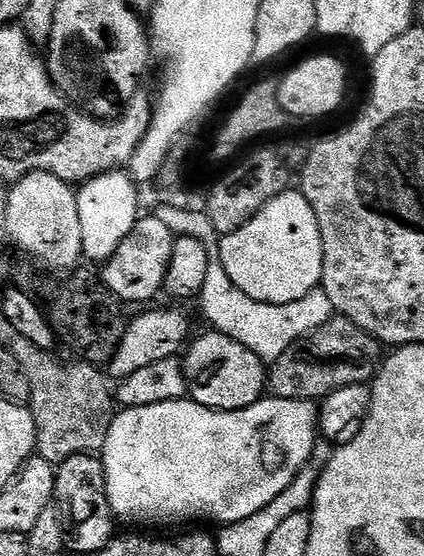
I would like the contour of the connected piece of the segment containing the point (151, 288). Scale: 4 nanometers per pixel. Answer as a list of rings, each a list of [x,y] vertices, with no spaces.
[[[152,215],[141,216],[136,222],[136,226],[118,243],[118,251],[110,255],[108,261],[103,262],[102,280],[113,297],[121,303],[129,301],[136,307],[144,307],[156,296],[161,296],[166,279],[166,267],[170,267],[170,251],[174,251],[176,237],[161,220]]]

